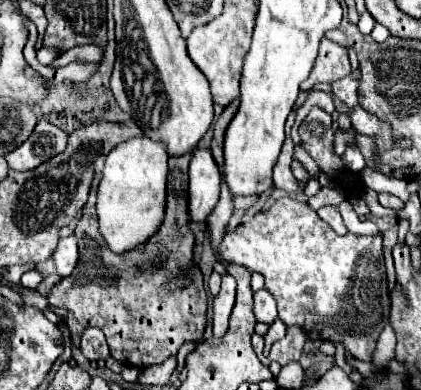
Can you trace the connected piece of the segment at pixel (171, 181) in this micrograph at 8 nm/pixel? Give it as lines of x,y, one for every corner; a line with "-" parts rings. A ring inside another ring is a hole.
192,153
182,155
180,159
170,159
170,175
168,175
168,197
166,197
166,213
164,221
158,227
158,231
142,245
138,245
132,251
126,251
122,255
116,255
106,245
100,229
98,229
98,217
96,217
96,193
100,177
96,175
90,187
88,203
82,209
82,219
78,221
74,235
78,239
80,259
72,275
64,277
60,283
56,283
50,293
46,295
48,305
56,305
62,309
68,309
76,315
82,327
98,327
104,331
110,355
124,365
130,367
148,367
152,363
162,363
168,355
176,355
180,345
184,341
200,341
206,327
206,293
202,285
202,273
198,265
194,263
194,233
190,227
190,213
188,213
188,163
-
186,275
190,285
178,287
176,291
166,289
166,283
172,277

